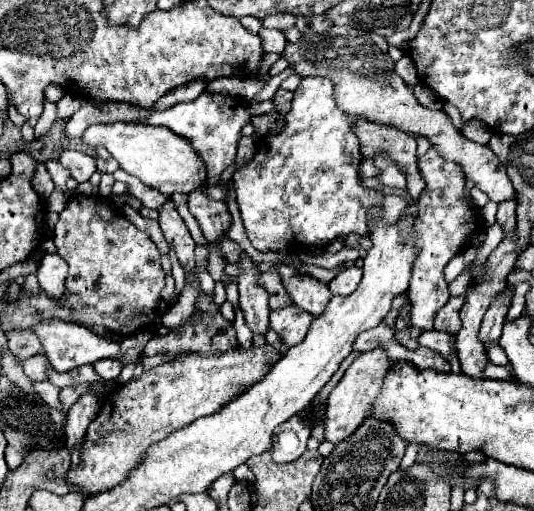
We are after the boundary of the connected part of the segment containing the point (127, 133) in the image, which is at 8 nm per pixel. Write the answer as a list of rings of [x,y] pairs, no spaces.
[[[111,123],[111,125],[91,125],[83,133],[83,141],[89,147],[103,145],[129,175],[139,177],[147,187],[161,193],[191,193],[207,185],[207,167],[201,155],[191,147],[189,139],[181,139],[167,127],[151,127],[145,123]]]

